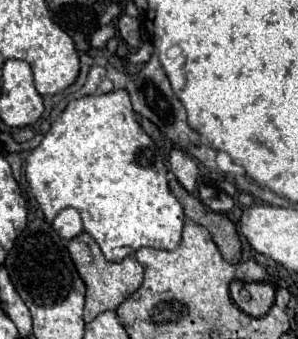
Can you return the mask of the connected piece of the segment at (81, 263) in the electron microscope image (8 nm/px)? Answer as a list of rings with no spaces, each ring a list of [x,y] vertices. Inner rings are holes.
[[[80,233],[78,237],[74,237],[68,243],[68,251],[70,251],[70,257],[72,257],[84,285],[86,285],[86,307],[84,307],[84,321],[86,323],[90,323],[96,315],[100,315],[100,313],[104,313],[108,309],[116,309],[142,283],[144,269],[134,257],[126,257],[120,263],[106,261],[100,247],[96,245],[96,241],[88,233]]]

